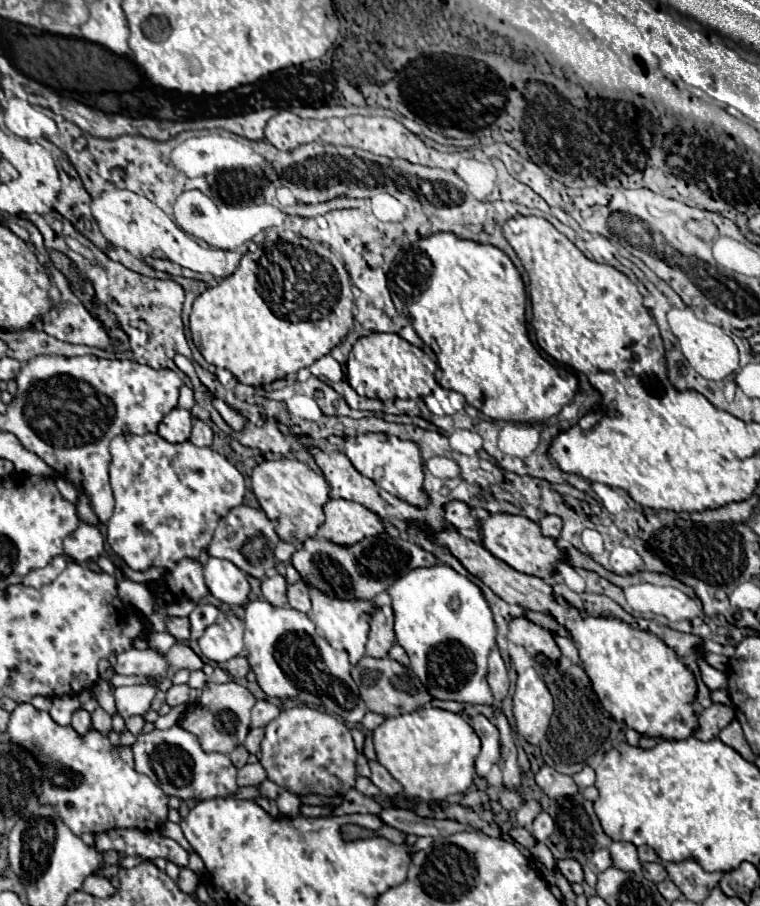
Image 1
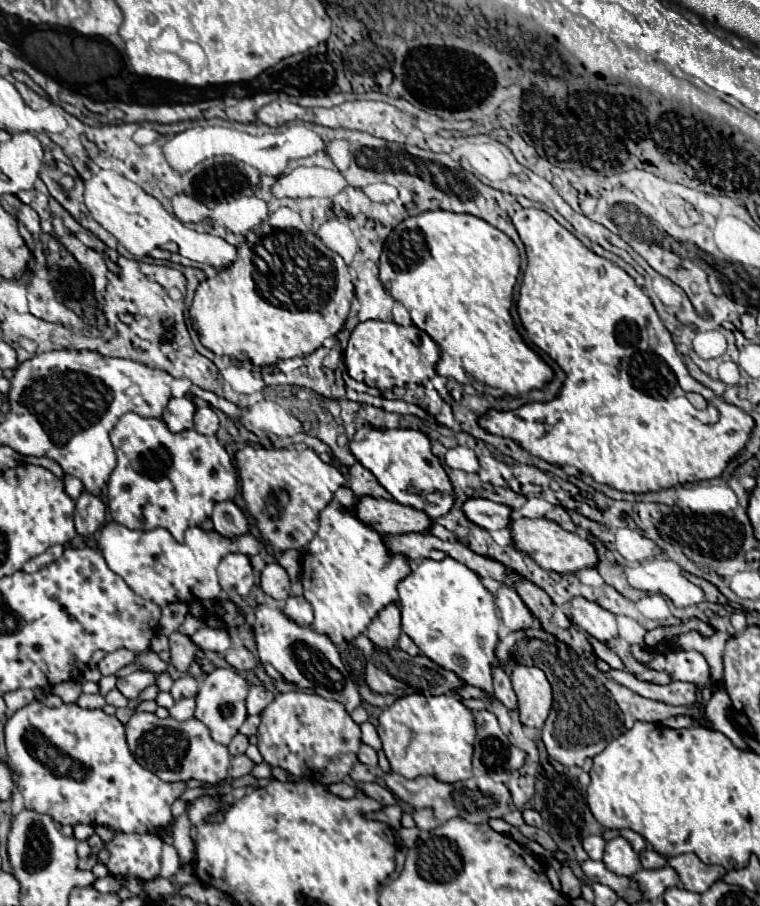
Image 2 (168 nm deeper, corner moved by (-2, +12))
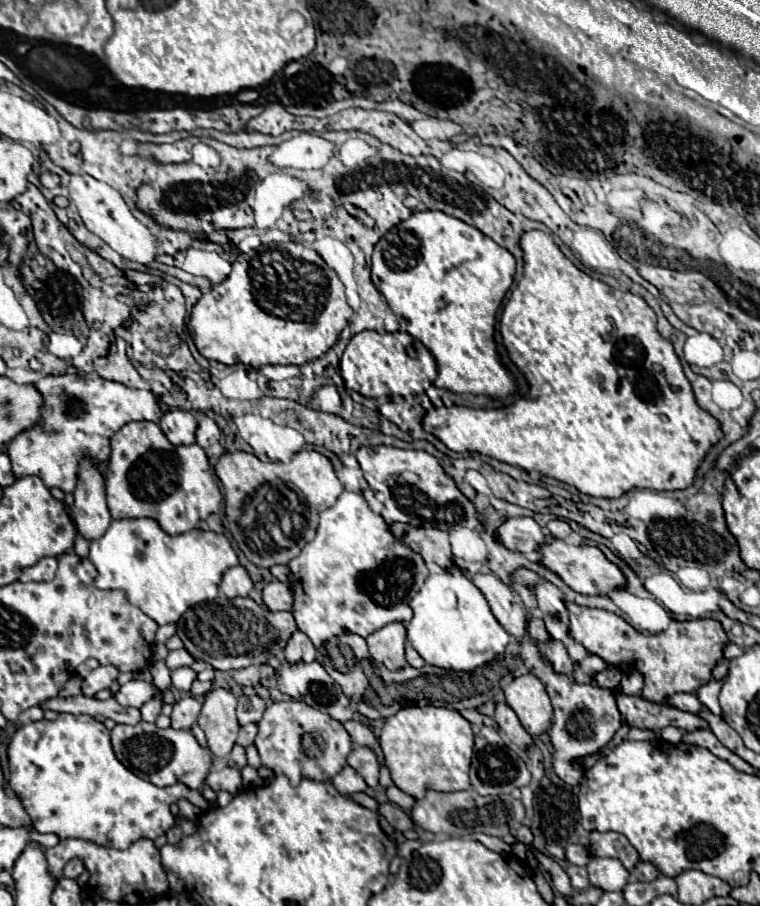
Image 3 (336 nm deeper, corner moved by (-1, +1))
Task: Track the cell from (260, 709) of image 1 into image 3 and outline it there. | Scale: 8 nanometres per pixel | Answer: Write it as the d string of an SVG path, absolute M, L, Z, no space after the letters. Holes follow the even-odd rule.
M241 695L237 699L237 719L241 725L247 723L259 723L261 715L265 711L265 701L257 695Z

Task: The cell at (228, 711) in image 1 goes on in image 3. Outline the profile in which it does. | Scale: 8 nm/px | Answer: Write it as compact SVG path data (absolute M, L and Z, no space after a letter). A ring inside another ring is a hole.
M213 689L205 695L197 723L205 731L209 751L215 757L229 757L235 745L239 731L235 707L237 707L237 699L227 689Z

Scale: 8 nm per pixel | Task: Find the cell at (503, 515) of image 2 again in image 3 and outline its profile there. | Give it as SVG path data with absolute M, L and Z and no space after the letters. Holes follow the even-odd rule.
M531 517L507 519L499 527L499 539L507 549L521 553L537 551L547 543L547 535L539 527L539 523L535 523L535 519Z

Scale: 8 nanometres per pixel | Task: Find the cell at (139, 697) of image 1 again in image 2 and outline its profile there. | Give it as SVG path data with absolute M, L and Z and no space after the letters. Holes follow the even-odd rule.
M132 672L132 674L128 674L126 678L118 678L116 688L118 688L128 700L134 700L134 698L138 698L138 694L140 694L144 688L148 688L154 680L156 680L156 674L152 674L152 672Z

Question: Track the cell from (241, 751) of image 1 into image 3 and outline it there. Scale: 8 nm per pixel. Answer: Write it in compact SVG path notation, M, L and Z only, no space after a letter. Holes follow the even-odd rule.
M235 745L229 759L227 759L227 765L229 767L235 767L235 769L243 769L247 765L247 759L245 759L245 749L241 745Z

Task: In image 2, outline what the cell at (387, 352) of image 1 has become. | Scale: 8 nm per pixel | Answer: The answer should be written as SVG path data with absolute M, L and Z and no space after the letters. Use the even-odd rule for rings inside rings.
M366 320L360 322L348 340L344 350L344 364L348 374L374 386L378 390L394 388L394 386L412 386L424 384L437 375L436 364L440 358L438 345L424 331L412 326L404 328L396 322L382 322L382 320ZM412 334L412 338L410 338Z

